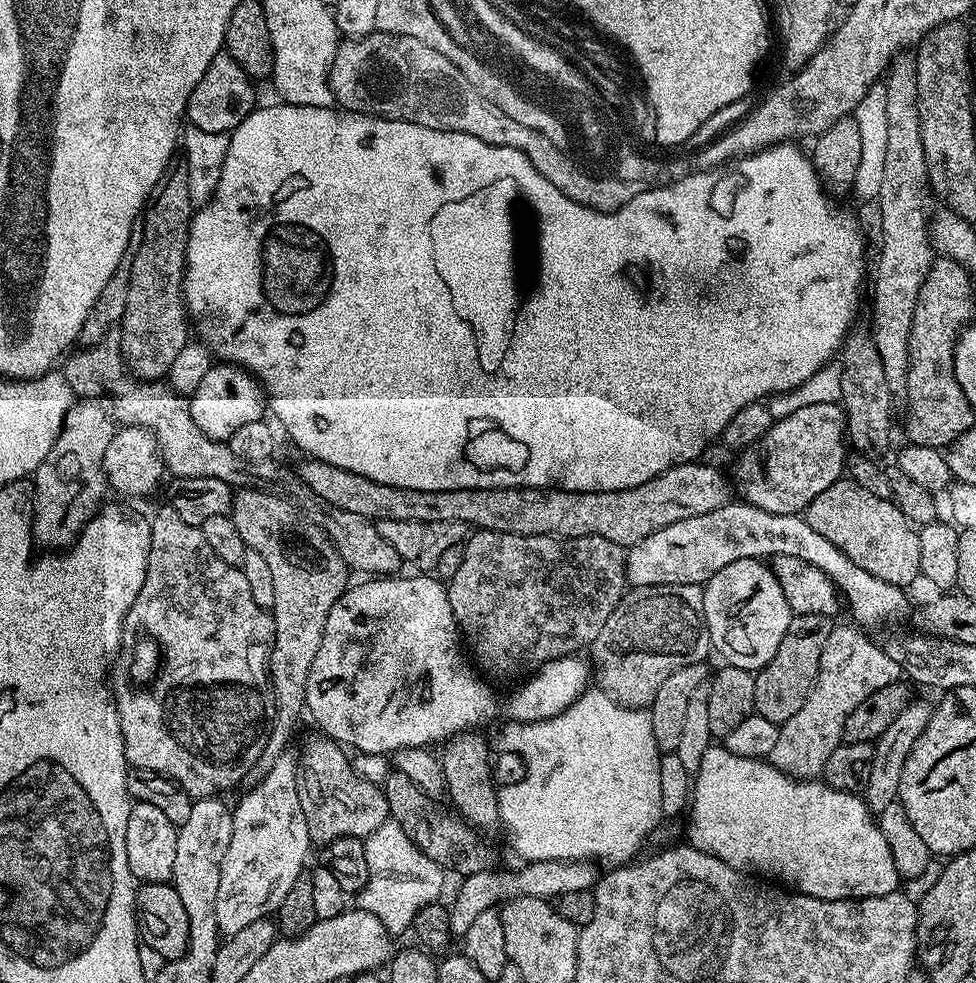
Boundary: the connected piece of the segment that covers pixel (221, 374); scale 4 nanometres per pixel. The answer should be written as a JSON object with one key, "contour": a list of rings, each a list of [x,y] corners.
{"contour":[[[216,362],[210,370],[206,370],[206,378],[198,382],[198,390],[194,390],[188,400],[188,409],[202,434],[208,435],[210,439],[227,442],[240,426],[261,419],[265,415],[266,404],[259,383],[245,369]]]}

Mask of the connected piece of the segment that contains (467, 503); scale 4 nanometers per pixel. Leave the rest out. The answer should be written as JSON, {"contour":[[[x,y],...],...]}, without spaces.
{"contour":[[[311,458],[303,461],[305,464],[301,466],[300,472],[298,468],[298,476],[304,479],[304,484],[317,496],[320,500],[328,503],[329,509],[337,508],[338,510],[346,510],[350,514],[362,514],[362,518],[373,522],[378,520],[389,520],[390,522],[414,522],[415,524],[433,524],[434,522],[462,522],[469,526],[475,526],[477,529],[486,532],[505,532],[506,534],[522,534],[523,536],[557,536],[563,540],[573,540],[574,538],[582,538],[583,536],[597,536],[598,538],[606,538],[615,544],[623,544],[631,546],[642,542],[642,538],[654,534],[654,530],[663,530],[665,526],[672,525],[673,522],[682,522],[682,518],[694,518],[698,514],[710,514],[710,510],[718,510],[723,504],[729,503],[728,488],[730,492],[730,480],[723,476],[718,469],[712,464],[704,464],[705,462],[693,462],[690,464],[676,464],[670,470],[666,470],[662,474],[658,474],[654,478],[650,478],[650,482],[642,482],[642,486],[634,486],[630,490],[610,490],[609,492],[568,492],[564,488],[475,488],[474,490],[406,490],[402,486],[386,486],[382,482],[374,482],[370,478],[362,478],[362,474],[354,474],[350,470],[342,470],[338,466],[330,466],[321,460],[313,460]]]}

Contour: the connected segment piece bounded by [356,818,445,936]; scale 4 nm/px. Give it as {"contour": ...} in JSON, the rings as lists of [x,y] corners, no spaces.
{"contour":[[[389,819],[365,839],[367,884],[357,893],[359,909],[379,918],[394,936],[408,930],[422,906],[435,903],[444,884],[445,873],[424,855],[396,821]]]}

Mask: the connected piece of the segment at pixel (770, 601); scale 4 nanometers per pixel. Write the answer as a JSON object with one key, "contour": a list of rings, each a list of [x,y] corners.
{"contour":[[[760,558],[730,562],[703,585],[703,590],[704,617],[715,655],[717,652],[731,667],[753,674],[765,668],[774,658],[794,615],[771,567]]]}

